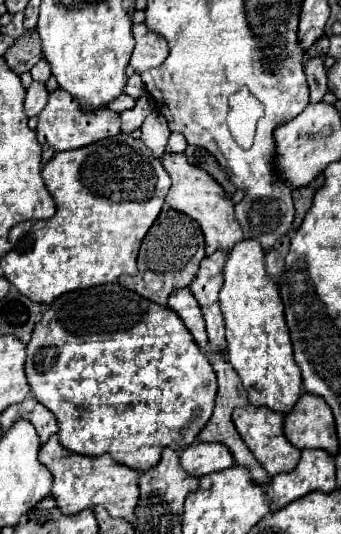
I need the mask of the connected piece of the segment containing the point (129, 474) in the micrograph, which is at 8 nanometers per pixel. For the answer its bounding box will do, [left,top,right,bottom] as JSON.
[40,434,140,518]

